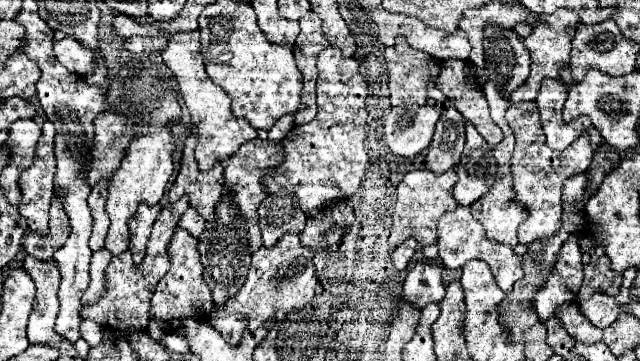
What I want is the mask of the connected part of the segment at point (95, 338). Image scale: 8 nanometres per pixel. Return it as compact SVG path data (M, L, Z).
M82 320L80 324L80 336L90 344L98 344L100 342L100 324L92 322L92 320Z

